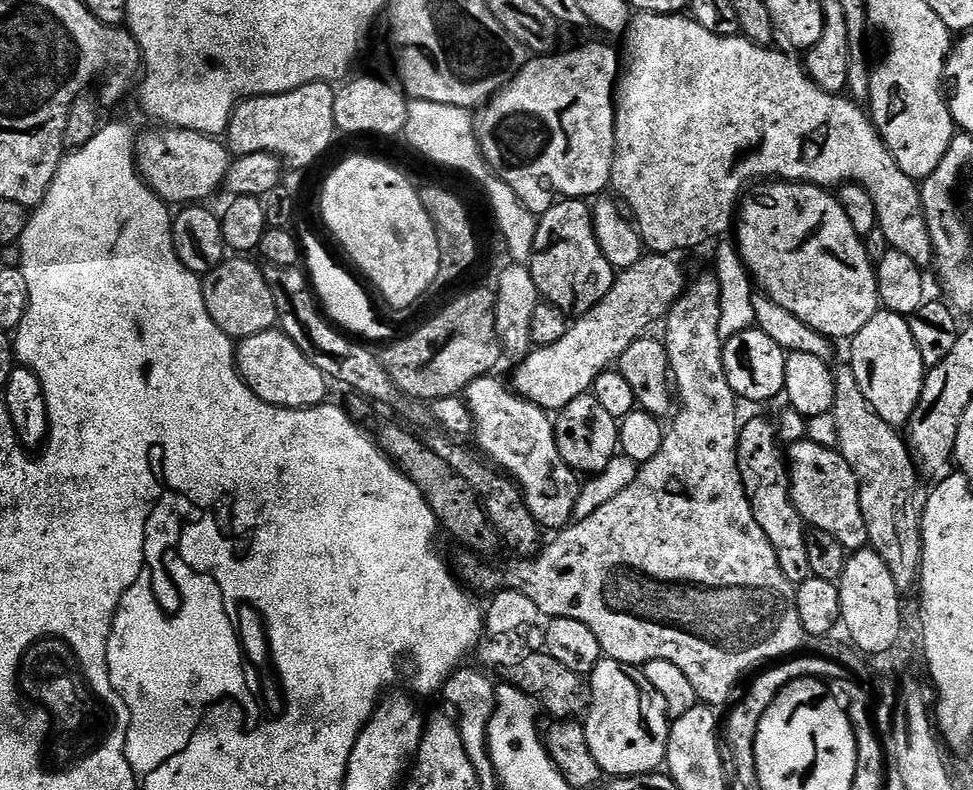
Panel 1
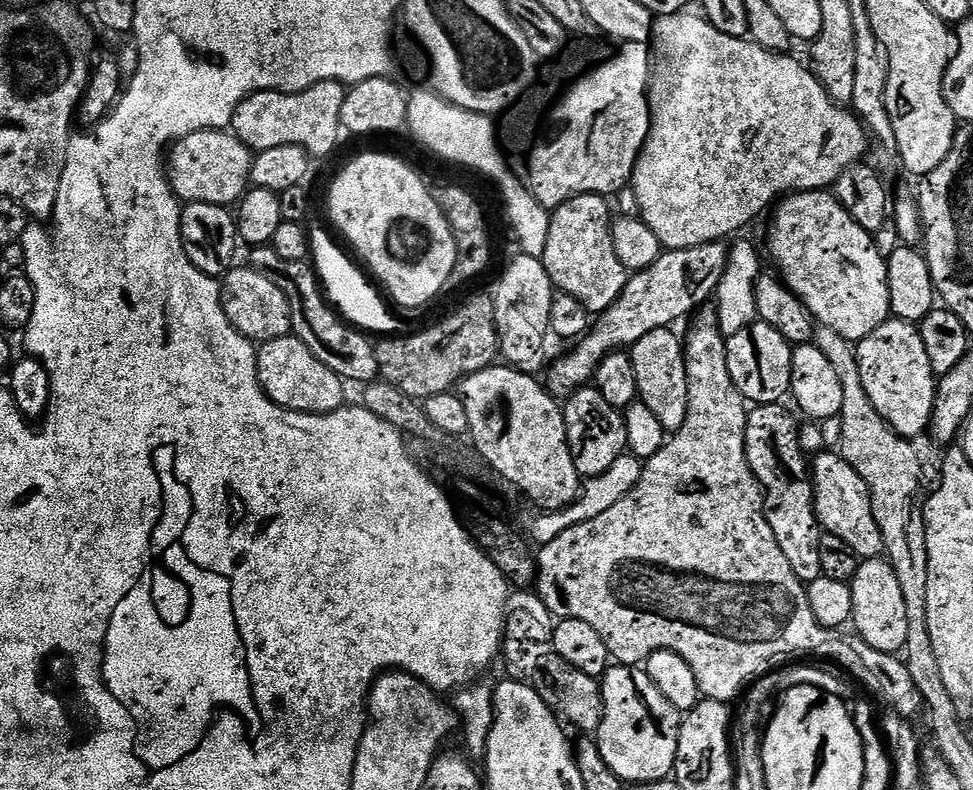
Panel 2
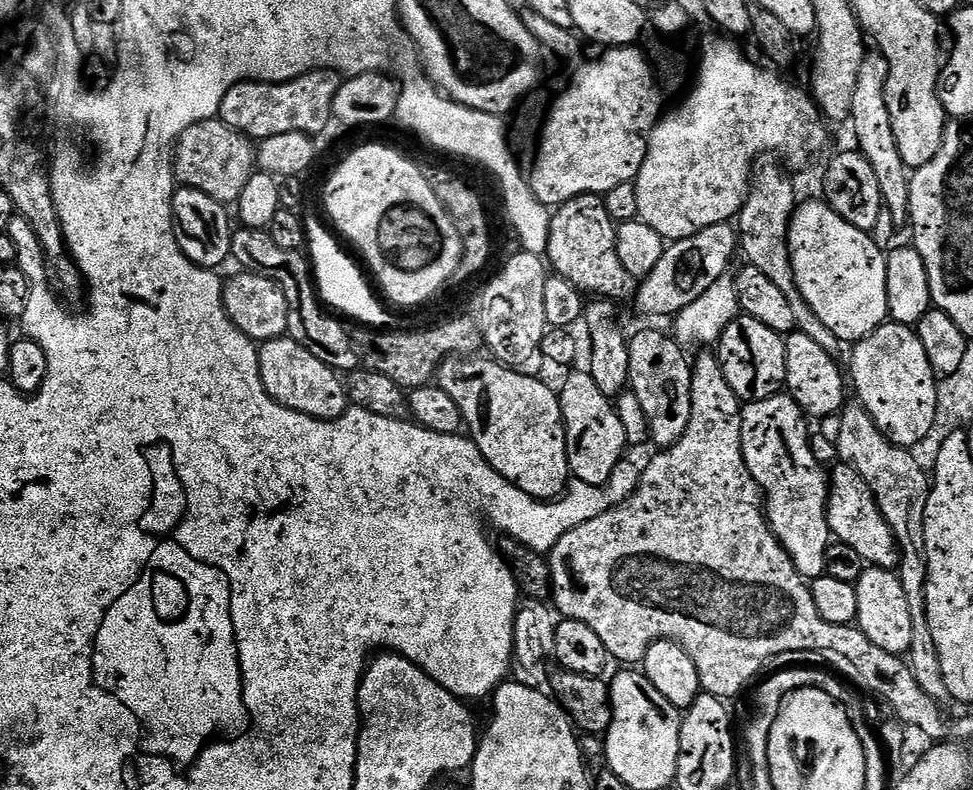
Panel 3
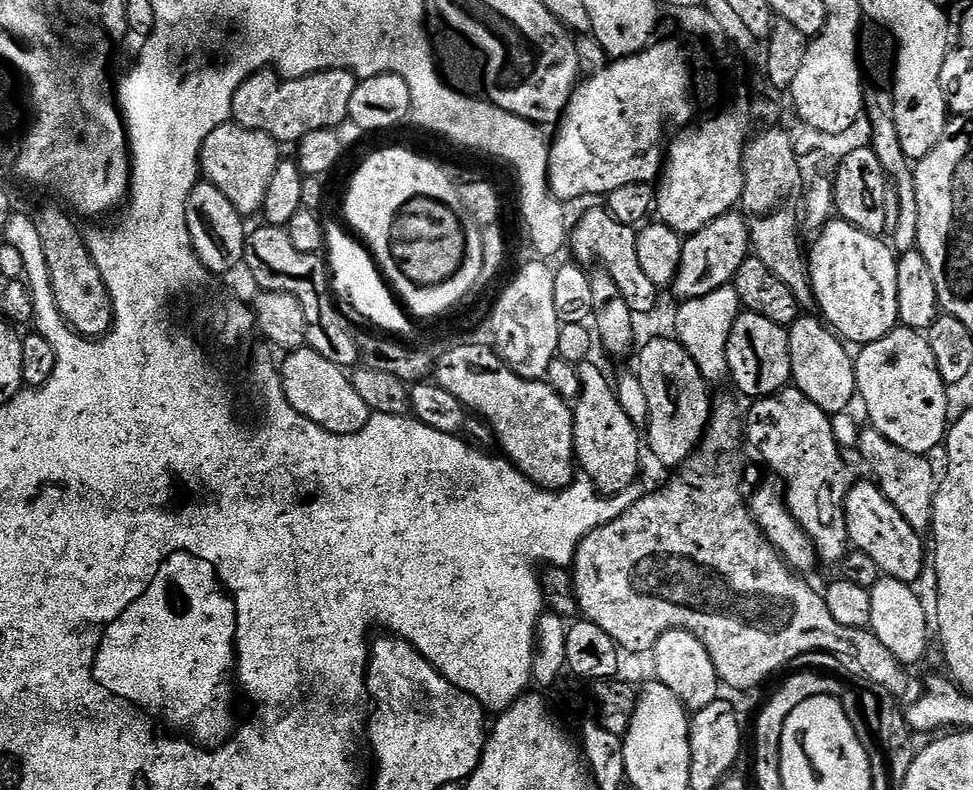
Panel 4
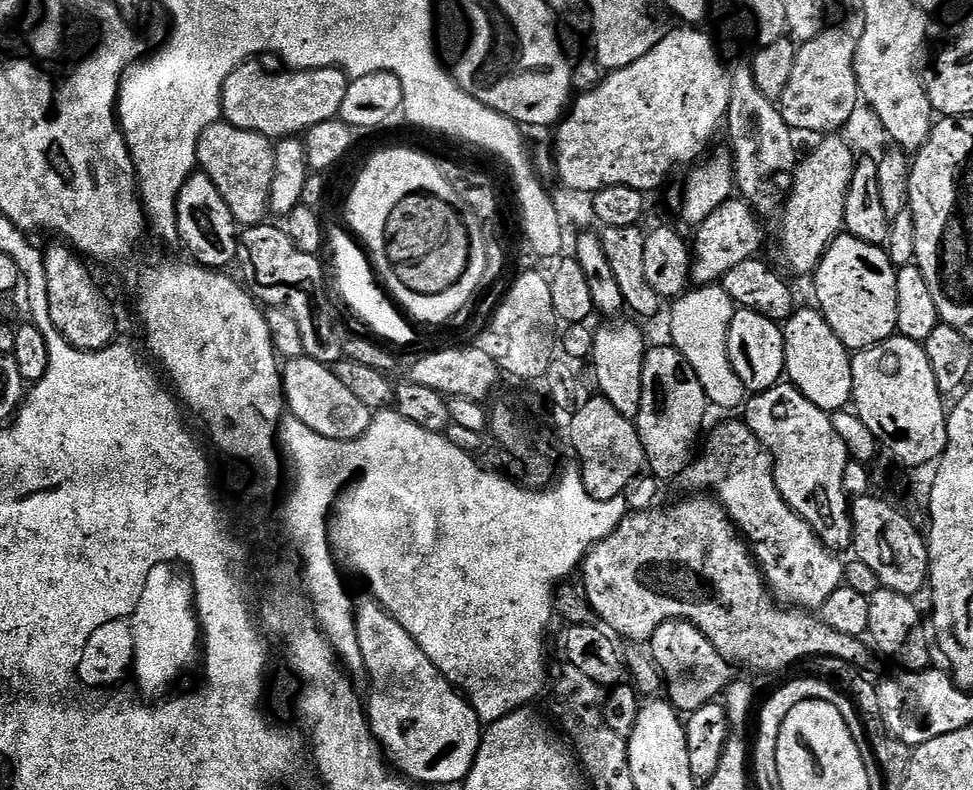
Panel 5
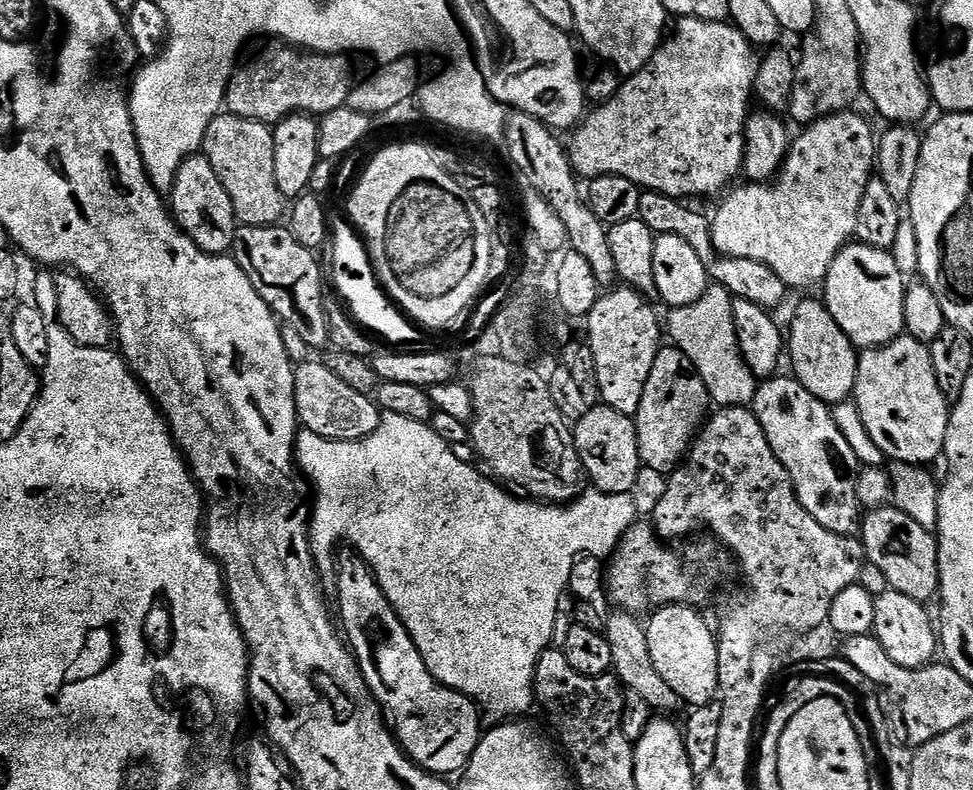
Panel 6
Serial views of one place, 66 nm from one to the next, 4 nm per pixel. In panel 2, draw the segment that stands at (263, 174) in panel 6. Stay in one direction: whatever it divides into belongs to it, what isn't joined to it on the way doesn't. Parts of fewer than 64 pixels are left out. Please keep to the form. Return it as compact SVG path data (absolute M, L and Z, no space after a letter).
M231 131L191 132L171 145L166 156L166 175L172 185L172 193L181 202L232 206L249 187L253 159L252 149L245 146L237 136L233 136Z

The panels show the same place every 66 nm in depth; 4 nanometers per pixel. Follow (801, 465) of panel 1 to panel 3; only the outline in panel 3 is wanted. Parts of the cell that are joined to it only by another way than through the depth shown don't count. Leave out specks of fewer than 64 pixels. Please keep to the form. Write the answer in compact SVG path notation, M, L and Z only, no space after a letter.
M837 463L836 469L830 472L830 491L828 493L828 531L839 543L850 546L858 554L862 554L865 565L873 568L895 569L900 563L900 554L896 546L896 538L882 510L878 510L878 502L862 474L854 470L848 464Z

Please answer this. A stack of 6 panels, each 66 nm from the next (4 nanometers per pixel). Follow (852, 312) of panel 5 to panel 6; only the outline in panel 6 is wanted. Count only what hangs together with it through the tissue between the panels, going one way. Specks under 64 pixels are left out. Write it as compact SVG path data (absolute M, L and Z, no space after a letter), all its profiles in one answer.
M849 242L834 258L822 285L822 299L834 322L852 339L857 349L888 344L904 332L906 276L899 272L891 251Z

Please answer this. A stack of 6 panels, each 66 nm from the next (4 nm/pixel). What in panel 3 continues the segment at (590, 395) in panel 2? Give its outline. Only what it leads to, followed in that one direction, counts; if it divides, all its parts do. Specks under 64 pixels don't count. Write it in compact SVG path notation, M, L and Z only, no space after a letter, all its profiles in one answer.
M576 369L568 372L570 374L558 394L565 420L567 460L570 473L576 480L603 487L611 481L614 470L625 457L624 450L628 448L625 426L613 401L598 390L592 374L587 369Z

